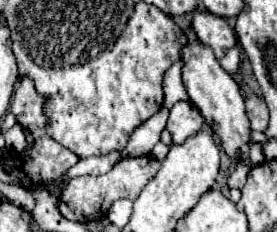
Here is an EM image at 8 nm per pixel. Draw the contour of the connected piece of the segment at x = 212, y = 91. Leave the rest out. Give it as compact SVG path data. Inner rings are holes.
M200 41L184 45L182 59L184 59L182 77L184 77L186 91L190 95L190 101L196 105L196 109L200 109L206 123L210 123L214 133L220 137L220 145L226 151L226 155L234 157L238 161L248 161L248 149L252 143L250 141L250 121L248 121L248 115L244 109L244 97L240 95L240 87L236 85L232 75L228 75L220 67L212 49L202 45Z

